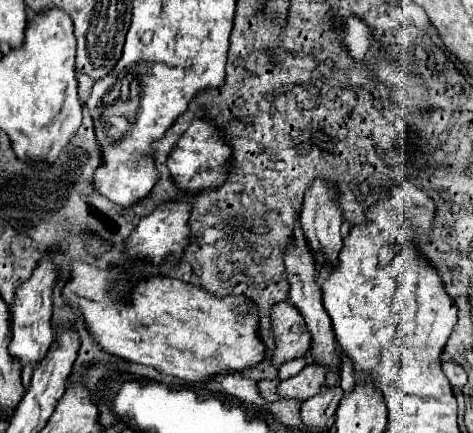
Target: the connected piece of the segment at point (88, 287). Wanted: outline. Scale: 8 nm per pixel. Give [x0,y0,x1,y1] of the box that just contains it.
[63,263,265,383]

